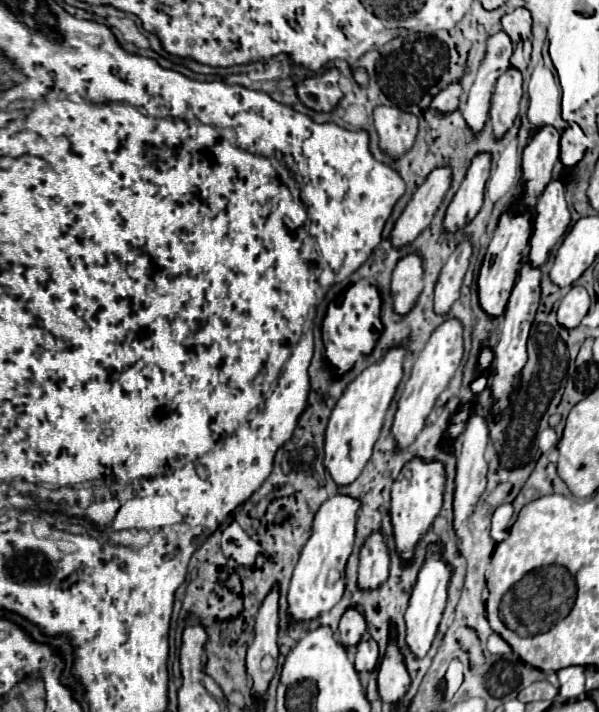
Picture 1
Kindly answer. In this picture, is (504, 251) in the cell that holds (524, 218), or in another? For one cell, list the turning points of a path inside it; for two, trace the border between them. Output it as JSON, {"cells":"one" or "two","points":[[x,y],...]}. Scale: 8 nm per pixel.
{"cells":"one","points":[[506,252]]}

